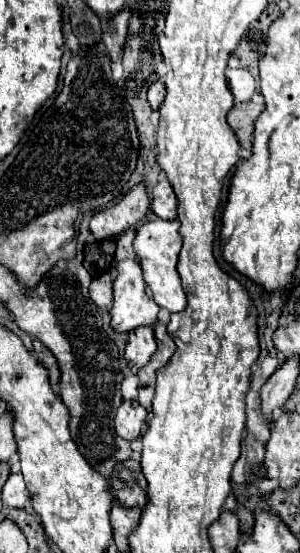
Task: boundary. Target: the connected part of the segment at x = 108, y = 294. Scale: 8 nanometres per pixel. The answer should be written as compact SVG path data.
M109 271L105 272L103 276L93 278L89 292L91 292L91 298L95 300L97 306L101 306L101 308L111 306L111 302L109 302L109 300L113 300L113 288L111 286L113 286L113 277Z

